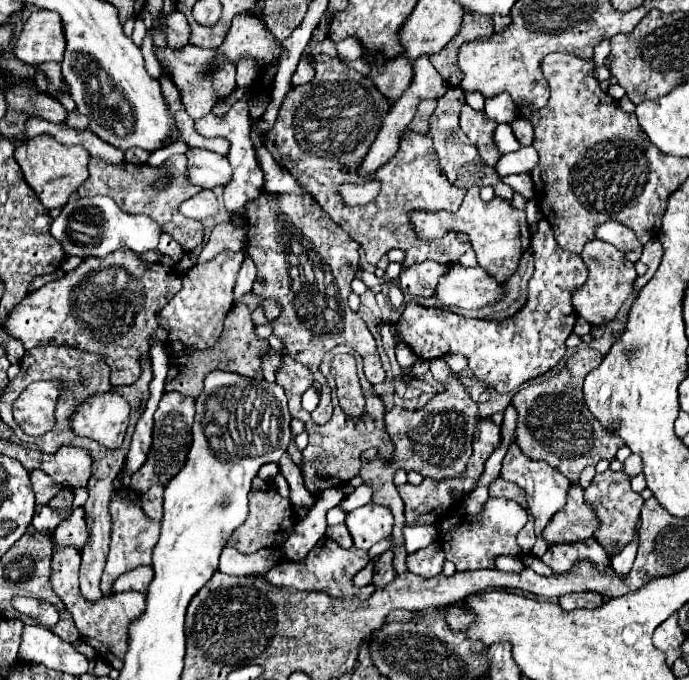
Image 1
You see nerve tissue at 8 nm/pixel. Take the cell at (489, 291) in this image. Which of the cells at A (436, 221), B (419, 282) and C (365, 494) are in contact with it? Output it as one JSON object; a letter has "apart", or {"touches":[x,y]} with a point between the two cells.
{"A":{"touches":[490,273]},"B":{"touches":[440,278]},"C":"apart"}

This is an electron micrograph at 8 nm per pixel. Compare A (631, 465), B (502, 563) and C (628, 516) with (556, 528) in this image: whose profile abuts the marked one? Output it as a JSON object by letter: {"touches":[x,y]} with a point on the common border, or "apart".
{"A":"apart","B":"apart","C":{"touches":[591,510]}}

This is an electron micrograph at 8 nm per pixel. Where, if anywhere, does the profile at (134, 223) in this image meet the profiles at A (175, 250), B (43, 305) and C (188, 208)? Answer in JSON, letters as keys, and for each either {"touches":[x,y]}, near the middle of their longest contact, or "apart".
{"A":{"touches":[158,241]},"B":{"touches":[111,252]},"C":"apart"}

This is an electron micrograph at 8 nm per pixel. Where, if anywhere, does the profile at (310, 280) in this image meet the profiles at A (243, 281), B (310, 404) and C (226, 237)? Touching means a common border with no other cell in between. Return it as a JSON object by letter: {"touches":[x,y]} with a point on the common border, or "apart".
{"A":{"touches":[254,265]},"B":{"touches":[317,403]},"C":{"touches":[246,238]}}

